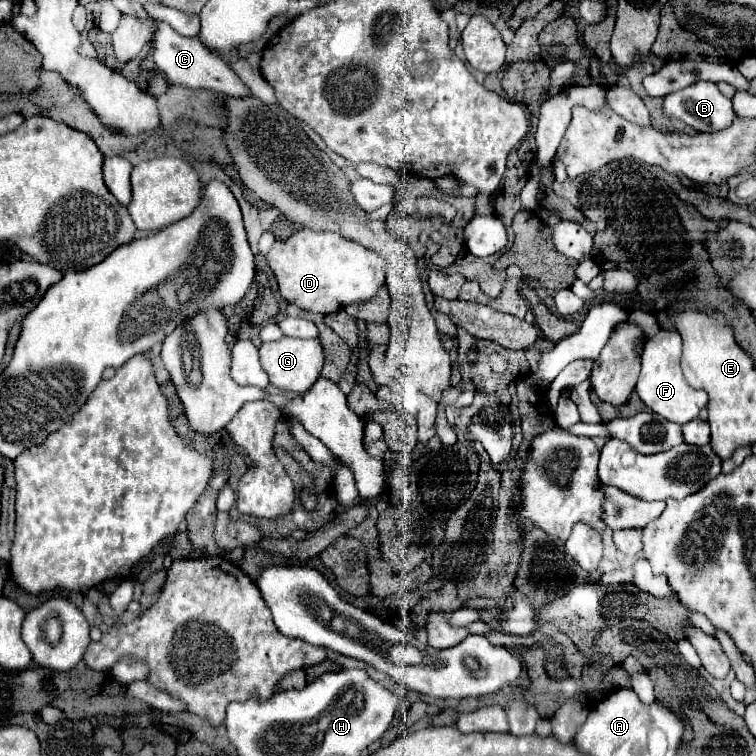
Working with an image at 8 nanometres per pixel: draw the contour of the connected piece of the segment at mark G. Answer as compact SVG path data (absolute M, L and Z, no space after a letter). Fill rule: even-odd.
M281 337L273 343L263 343L259 349L261 365L265 373L269 375L271 385L291 391L291 393L305 393L321 375L323 367L323 347L319 339L293 339L293 337Z

